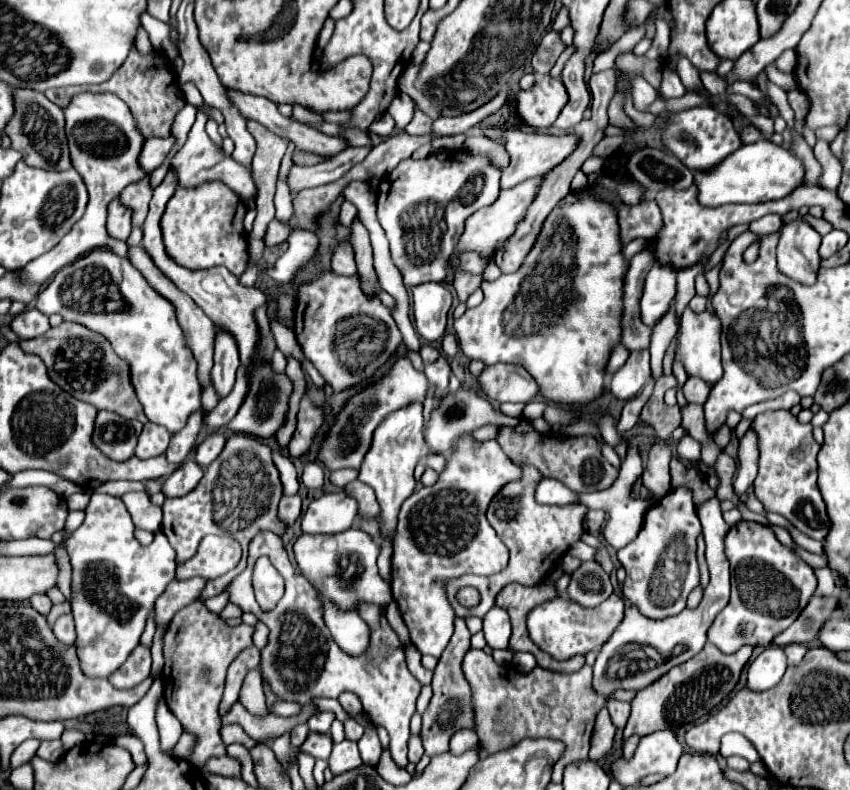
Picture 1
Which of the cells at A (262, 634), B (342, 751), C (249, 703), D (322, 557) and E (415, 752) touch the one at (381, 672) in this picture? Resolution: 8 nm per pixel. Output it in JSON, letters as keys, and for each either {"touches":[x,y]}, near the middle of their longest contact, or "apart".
{"A":{"touches":[268,635]},"B":"apart","C":{"touches":[261,674]},"D":{"touches":[370,603]},"E":{"touches":[407,748]}}

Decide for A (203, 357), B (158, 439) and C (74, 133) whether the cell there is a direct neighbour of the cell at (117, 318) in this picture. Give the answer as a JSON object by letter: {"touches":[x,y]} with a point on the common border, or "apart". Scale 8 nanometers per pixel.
{"A":{"touches":[176,316]},"B":{"touches":[161,425]},"C":{"touches":[86,255]}}

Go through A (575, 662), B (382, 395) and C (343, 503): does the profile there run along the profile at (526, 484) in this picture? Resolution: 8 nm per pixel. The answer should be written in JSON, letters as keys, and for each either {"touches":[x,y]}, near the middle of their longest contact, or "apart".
{"A":{"touches":[520,584]},"B":"apart","C":"apart"}

